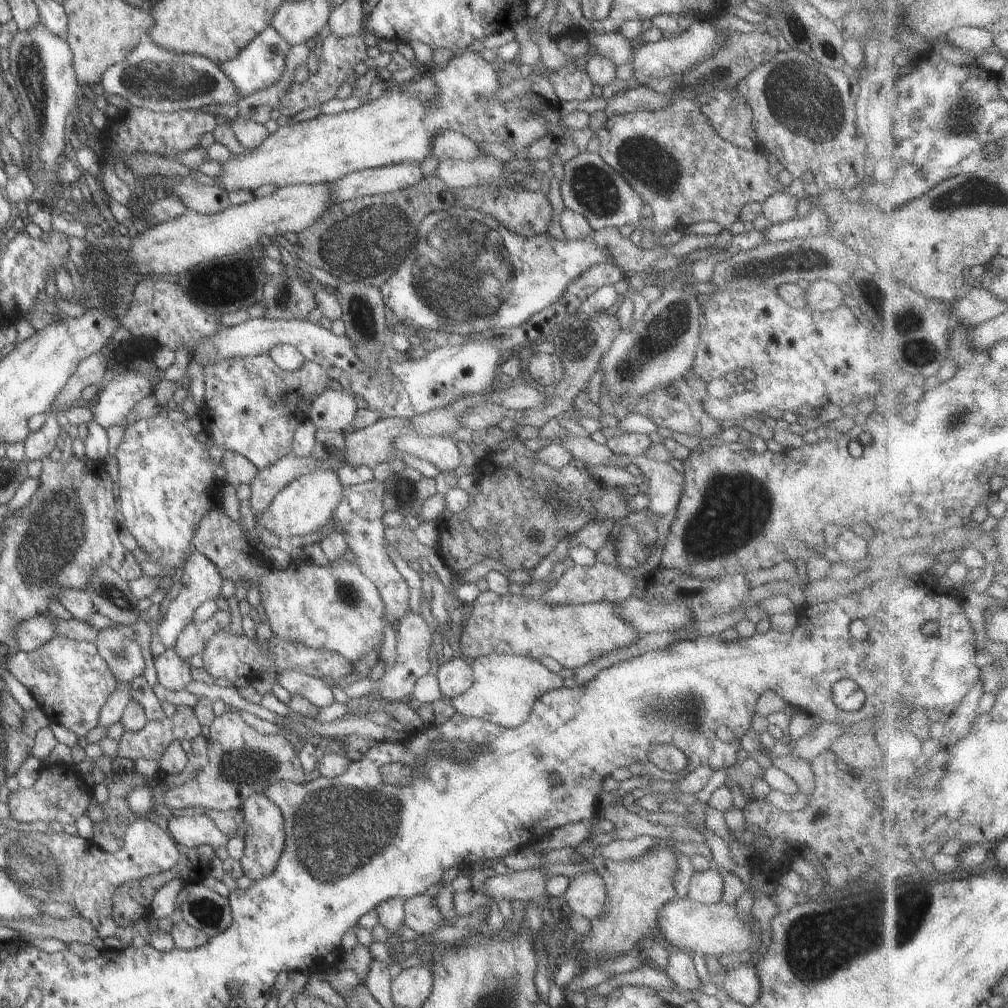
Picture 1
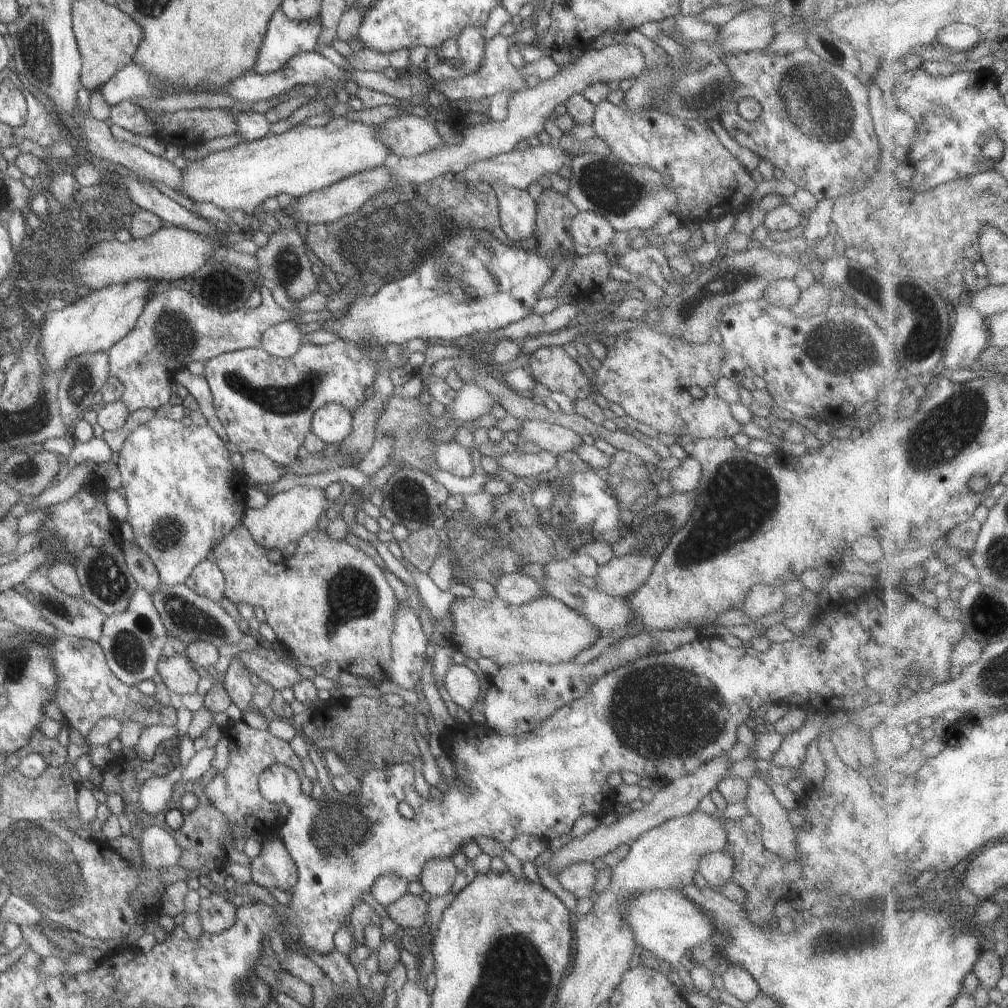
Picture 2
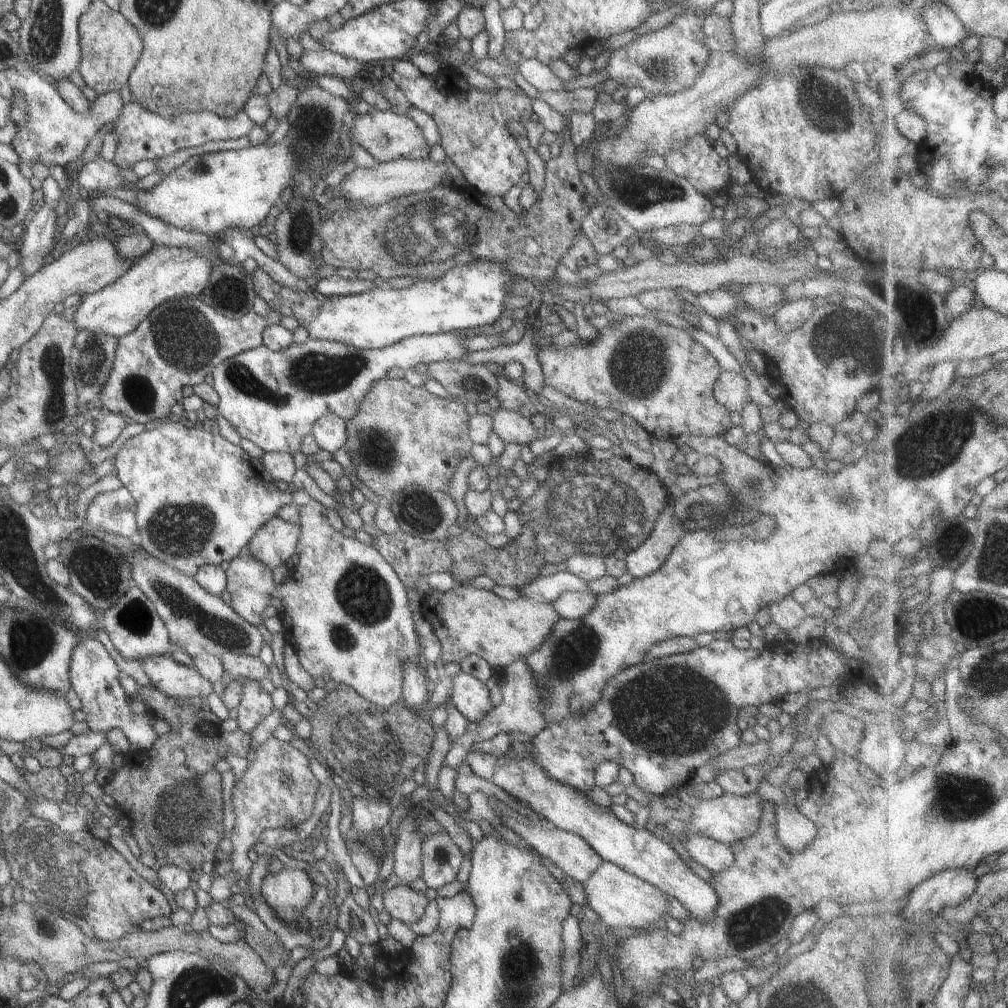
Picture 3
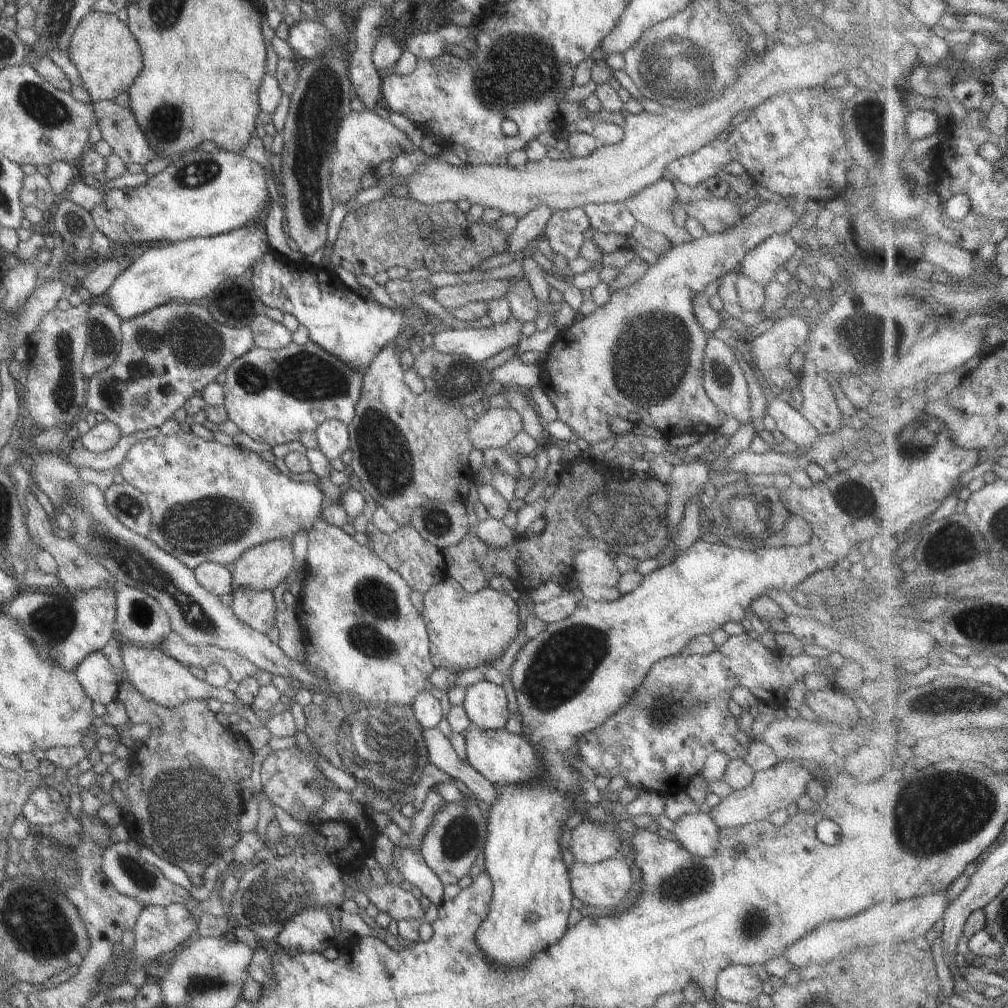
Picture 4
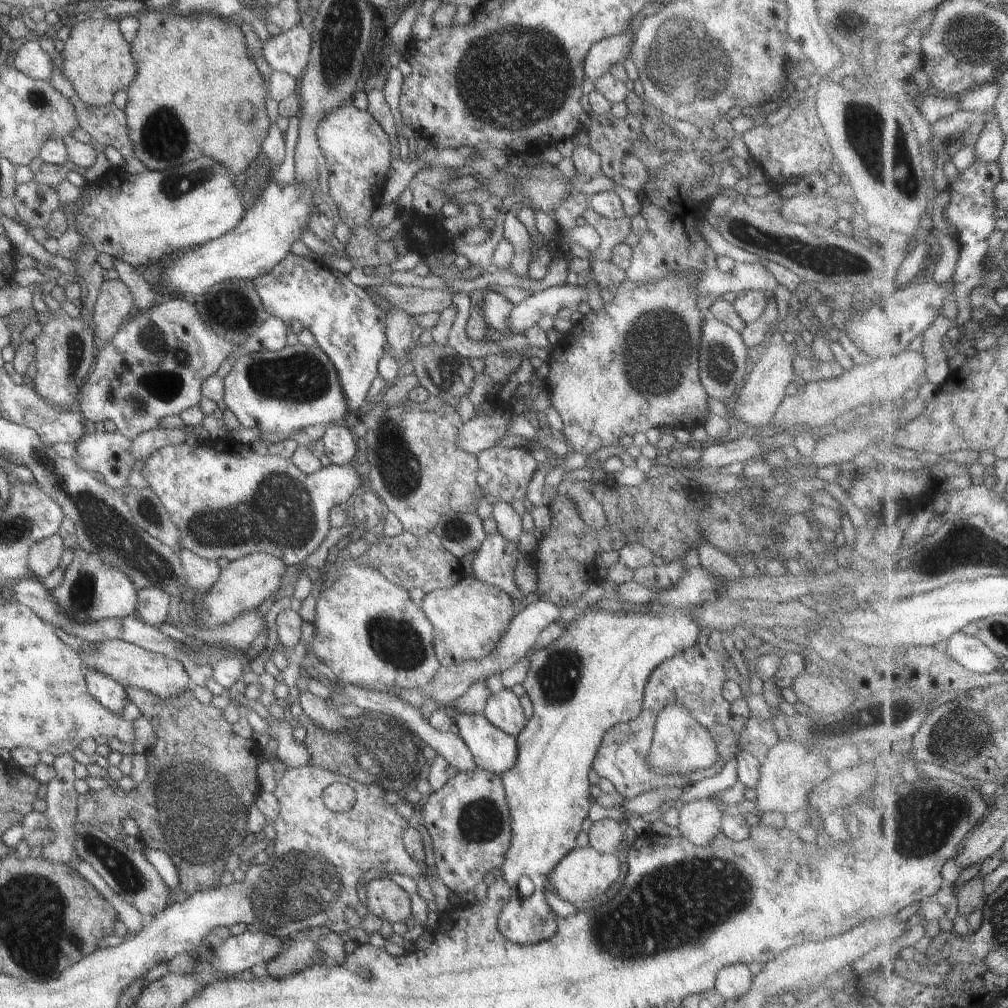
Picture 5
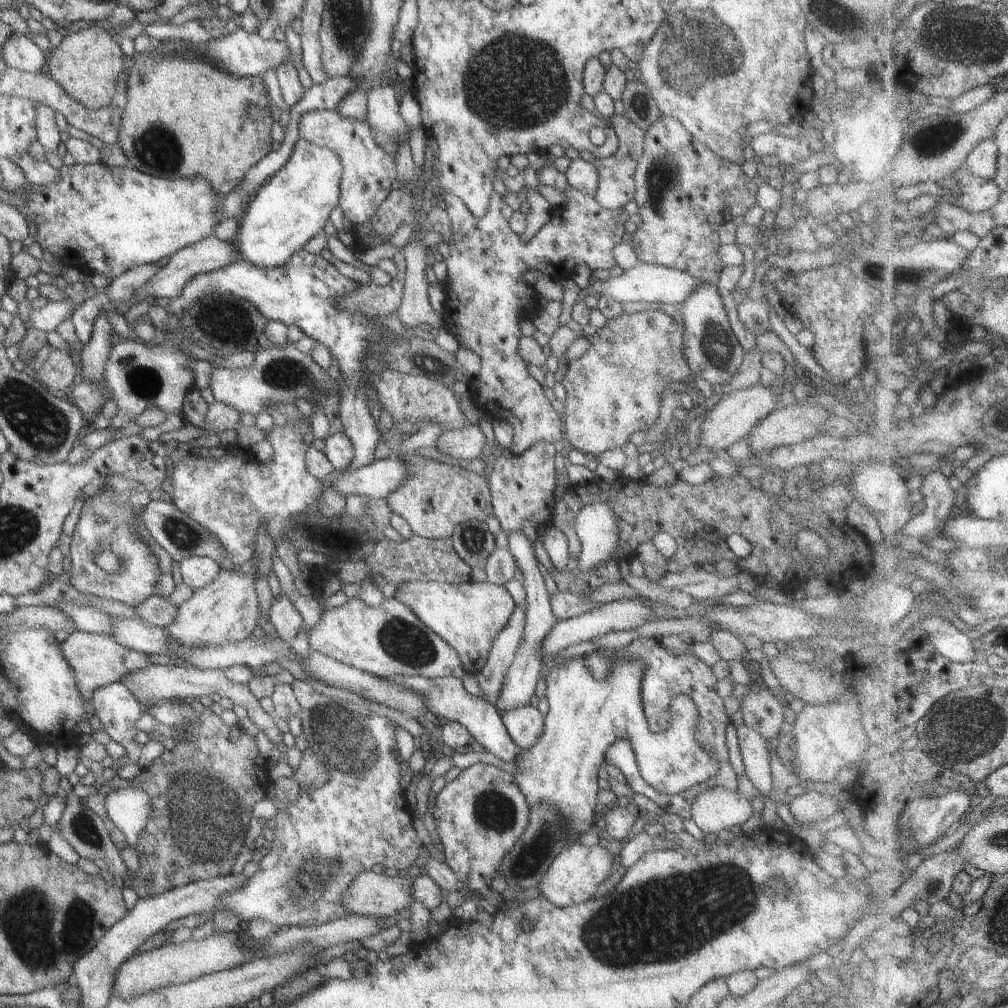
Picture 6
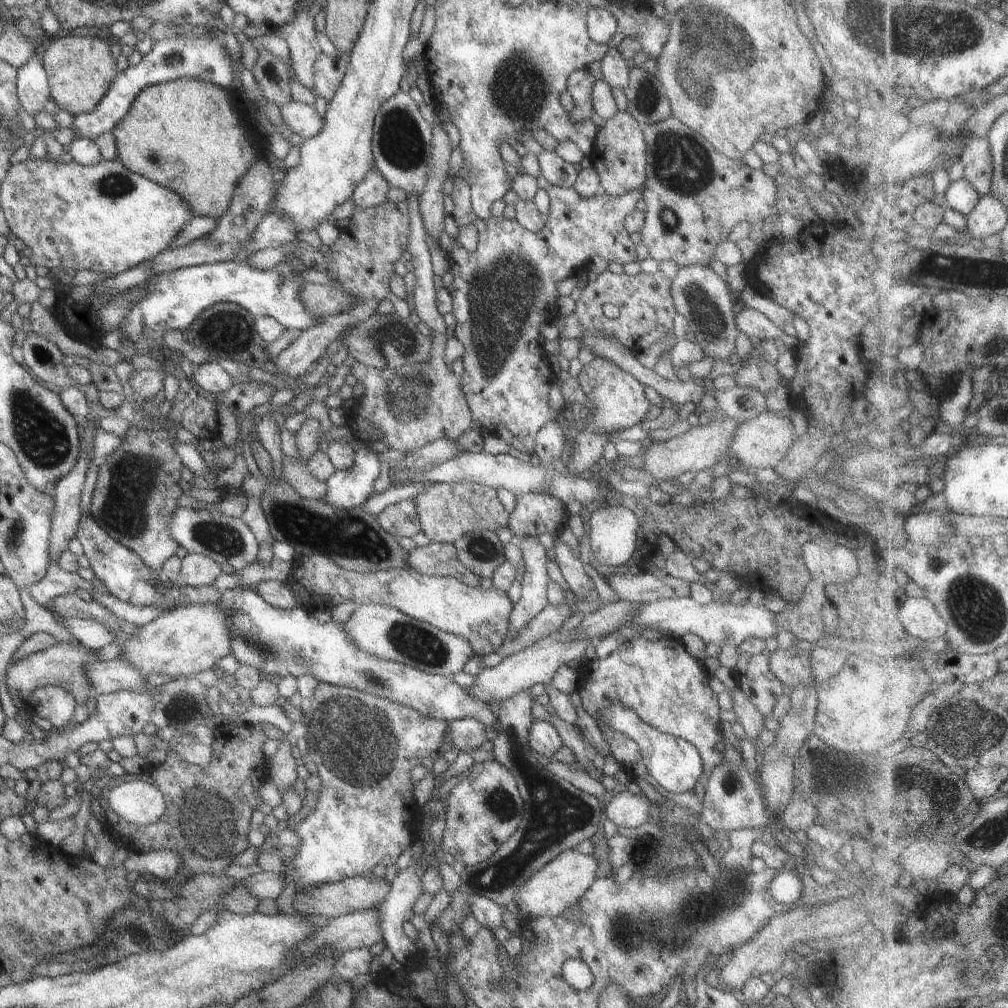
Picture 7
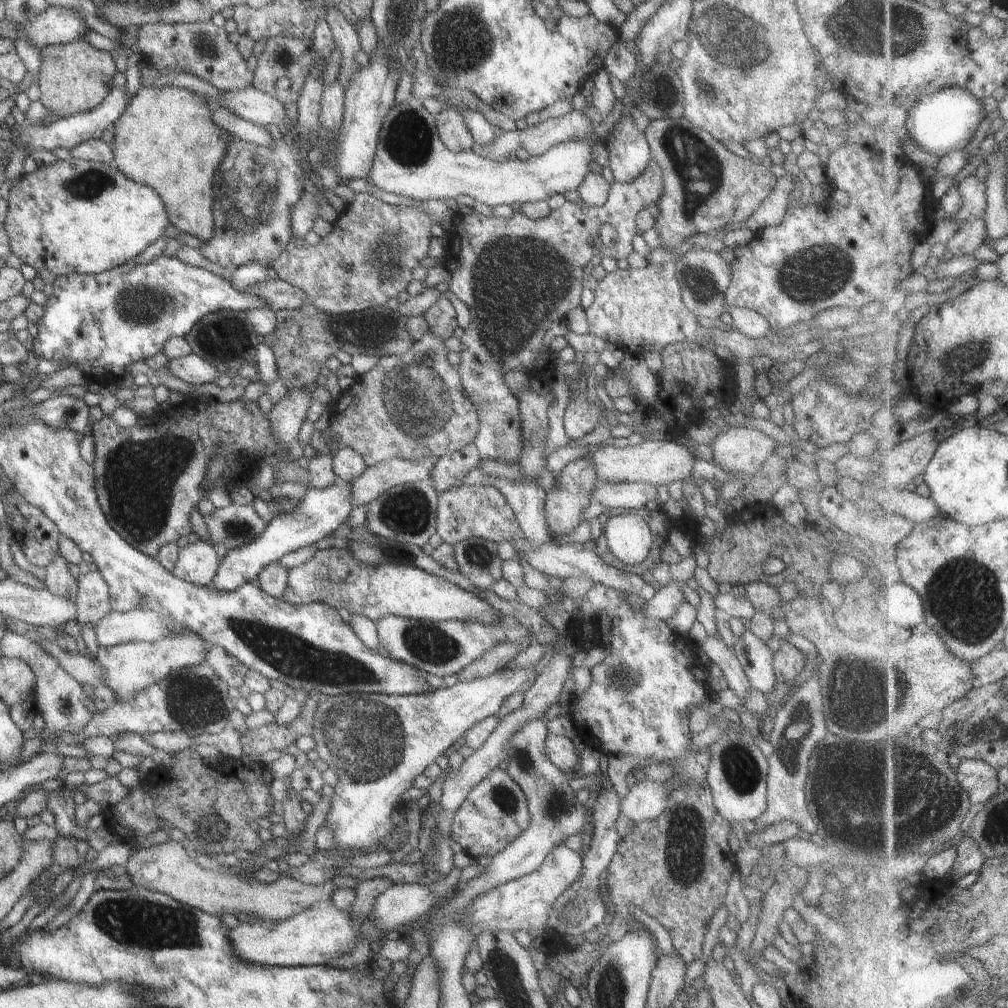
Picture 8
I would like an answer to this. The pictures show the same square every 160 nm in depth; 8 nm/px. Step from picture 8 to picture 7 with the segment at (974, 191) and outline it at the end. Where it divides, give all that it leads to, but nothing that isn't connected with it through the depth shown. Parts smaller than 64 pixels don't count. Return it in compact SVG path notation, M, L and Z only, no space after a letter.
M973 138L965 147L960 161L964 166L964 180L969 180L977 192L985 197L993 188L995 160L988 138Z

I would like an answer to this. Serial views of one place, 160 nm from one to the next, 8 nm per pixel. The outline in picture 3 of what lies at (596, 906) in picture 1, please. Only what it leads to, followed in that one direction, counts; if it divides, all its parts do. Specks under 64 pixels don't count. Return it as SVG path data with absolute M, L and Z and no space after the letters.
M488 799L487 802L494 813L500 818L501 822L518 834L526 844L532 847L532 850L539 855L549 858L553 865L560 868L564 876L570 876L582 882L601 864L602 858L587 844L581 837L571 831L558 829L555 826L549 826L548 829L539 825L536 822L526 819L524 816L512 811L507 805L498 805L493 799Z

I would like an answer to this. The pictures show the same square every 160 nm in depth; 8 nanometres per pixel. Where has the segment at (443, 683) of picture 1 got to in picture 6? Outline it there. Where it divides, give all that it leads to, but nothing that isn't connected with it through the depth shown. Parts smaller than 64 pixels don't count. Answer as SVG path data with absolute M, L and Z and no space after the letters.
M523 704L498 713L507 735L519 749L529 748L541 734L543 715L533 706Z

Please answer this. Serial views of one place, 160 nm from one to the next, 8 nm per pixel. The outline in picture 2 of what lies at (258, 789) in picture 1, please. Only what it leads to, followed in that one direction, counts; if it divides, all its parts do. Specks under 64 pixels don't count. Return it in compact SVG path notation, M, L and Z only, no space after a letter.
M240 718L227 722L223 735L229 739L229 765L223 772L214 773L213 778L204 784L206 799L225 817L231 838L249 838L251 831L261 836L275 833L283 822L286 808L281 803L267 802L258 794L258 776L261 771L281 763L292 768L300 780L302 791L309 796L311 781L305 777L300 759L293 753L289 743L269 734L267 729L258 730L243 723Z

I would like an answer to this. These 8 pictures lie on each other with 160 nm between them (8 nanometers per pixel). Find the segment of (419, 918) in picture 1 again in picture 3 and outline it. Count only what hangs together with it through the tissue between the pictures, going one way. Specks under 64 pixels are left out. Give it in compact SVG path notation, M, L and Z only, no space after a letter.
M393 885L382 894L383 910L392 919L407 925L420 918L427 902L423 893L415 892L409 886Z

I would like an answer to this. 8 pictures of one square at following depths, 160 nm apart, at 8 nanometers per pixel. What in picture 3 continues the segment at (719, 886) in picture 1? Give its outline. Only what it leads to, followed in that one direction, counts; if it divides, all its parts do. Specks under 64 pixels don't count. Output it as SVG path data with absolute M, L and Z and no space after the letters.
M691 833L684 838L682 844L690 858L709 872L716 873L728 869L733 862L729 845L710 839L705 835Z

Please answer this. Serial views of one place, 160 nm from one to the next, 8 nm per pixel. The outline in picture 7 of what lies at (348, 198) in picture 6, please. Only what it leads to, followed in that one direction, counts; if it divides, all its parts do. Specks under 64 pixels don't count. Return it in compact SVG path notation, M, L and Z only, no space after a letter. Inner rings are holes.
M290 100L278 108L281 122L302 139L313 138L323 128L323 117L315 110L314 104L293 102ZM375 166L369 168L369 172L361 178L361 182L357 182L355 188L351 190L351 195L349 196L352 202L351 214L355 210L365 210L365 208L379 206L381 202L386 200L387 190L385 180L375 170Z

